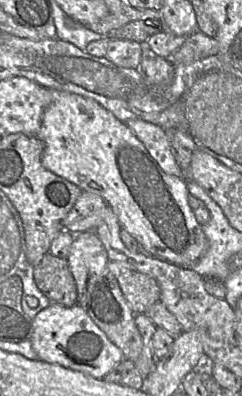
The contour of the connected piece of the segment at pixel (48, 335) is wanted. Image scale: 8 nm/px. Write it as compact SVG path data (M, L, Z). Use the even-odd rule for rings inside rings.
M52 303L41 310L33 319L30 342L39 360L80 371L97 379L103 379L124 360L121 349L109 340L78 304L67 307Z

